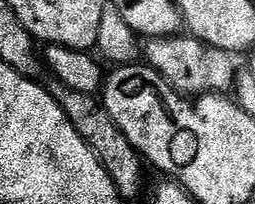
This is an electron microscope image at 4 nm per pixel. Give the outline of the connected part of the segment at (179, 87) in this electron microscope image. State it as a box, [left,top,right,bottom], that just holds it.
[144,36,239,96]

